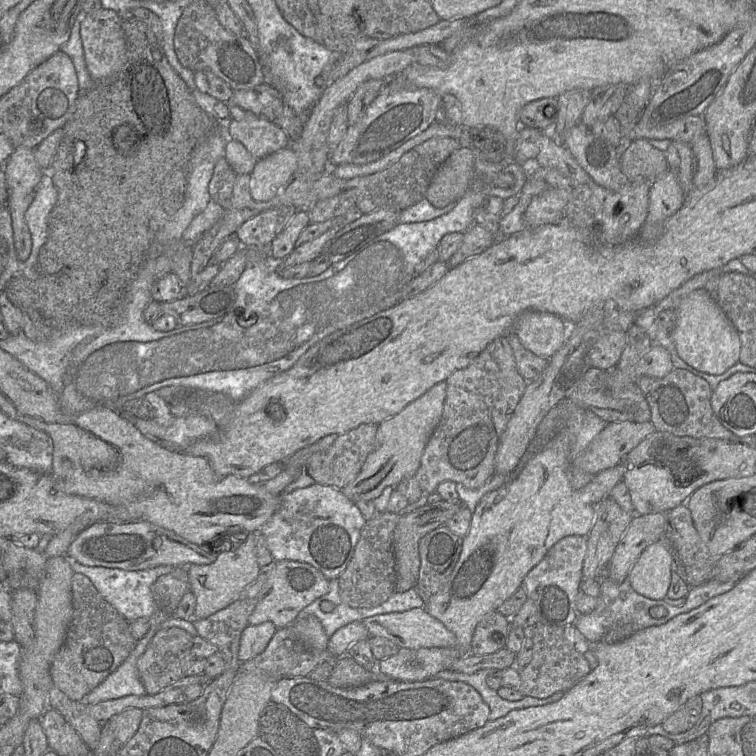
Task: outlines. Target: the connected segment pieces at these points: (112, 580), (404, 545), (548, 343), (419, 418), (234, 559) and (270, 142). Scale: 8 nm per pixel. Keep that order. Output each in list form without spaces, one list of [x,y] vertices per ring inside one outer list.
[[[70,560],[70,563],[74,573],[83,574],[90,579],[104,600],[129,622],[133,622],[139,618],[150,618],[156,612],[152,586],[159,577],[170,573],[173,569],[173,566],[162,565],[147,570],[126,571],[114,568],[86,566],[75,560]]]
[[[435,495],[429,496],[429,502],[426,505],[400,516],[393,535],[396,570],[395,591],[405,592],[416,587],[420,570],[419,541],[429,532],[445,525],[447,520],[458,512],[462,506],[463,503],[460,499],[447,501],[441,499],[439,495]]]
[[[529,310],[516,319],[512,332],[527,350],[541,358],[550,359],[562,347],[568,330],[568,324],[561,317]]]
[[[444,380],[432,386],[398,414],[377,425],[375,449],[367,456],[358,476],[341,489],[349,500],[354,503],[359,500],[373,501],[385,487],[395,488],[404,478],[415,476],[427,442],[441,420],[446,396],[447,382]]]
[[[259,532],[246,533],[245,539],[242,542],[234,543],[232,549],[217,552],[215,560],[211,564],[185,566],[188,571],[190,591],[196,599],[195,620],[207,618],[230,605],[257,578],[261,570],[255,554],[257,533]]]
[[[229,105],[230,139],[241,143],[256,160],[290,146],[291,142],[284,131],[263,117],[249,113],[241,120],[232,119],[232,105]]]

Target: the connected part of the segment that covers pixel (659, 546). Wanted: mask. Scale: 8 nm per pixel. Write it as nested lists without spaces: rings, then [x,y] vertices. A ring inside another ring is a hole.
[[[663,542],[649,545],[628,575],[631,587],[646,598],[665,599],[671,583],[673,560],[671,551]]]

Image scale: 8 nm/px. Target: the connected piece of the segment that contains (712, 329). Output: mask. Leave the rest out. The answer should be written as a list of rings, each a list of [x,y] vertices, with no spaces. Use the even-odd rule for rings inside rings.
[[[701,288],[683,297],[674,309],[676,313],[672,338],[679,357],[693,368],[719,375],[739,361],[741,341],[739,334],[716,301]]]

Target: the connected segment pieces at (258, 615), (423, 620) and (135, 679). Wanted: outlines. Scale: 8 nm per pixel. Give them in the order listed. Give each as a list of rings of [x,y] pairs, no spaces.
[[[294,560],[275,561],[267,568],[267,579],[248,622],[250,625],[272,622],[278,629],[287,627],[303,608],[328,591],[329,579],[312,565]]]
[[[424,607],[378,614],[363,621],[370,637],[383,637],[400,649],[455,646],[455,635]]]
[[[129,655],[124,663],[88,693],[82,701],[86,704],[98,704],[131,695],[144,696],[146,690],[139,678],[137,657]]]

